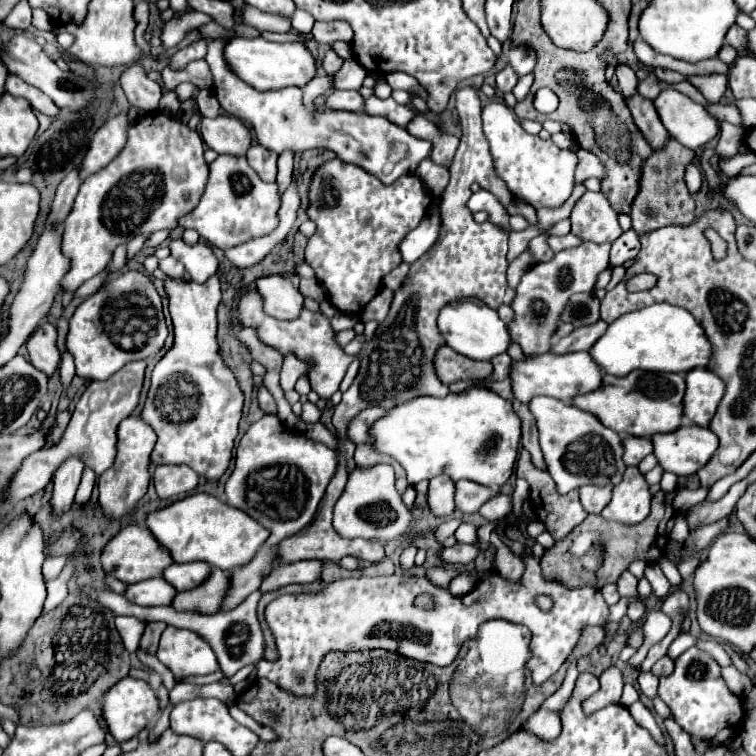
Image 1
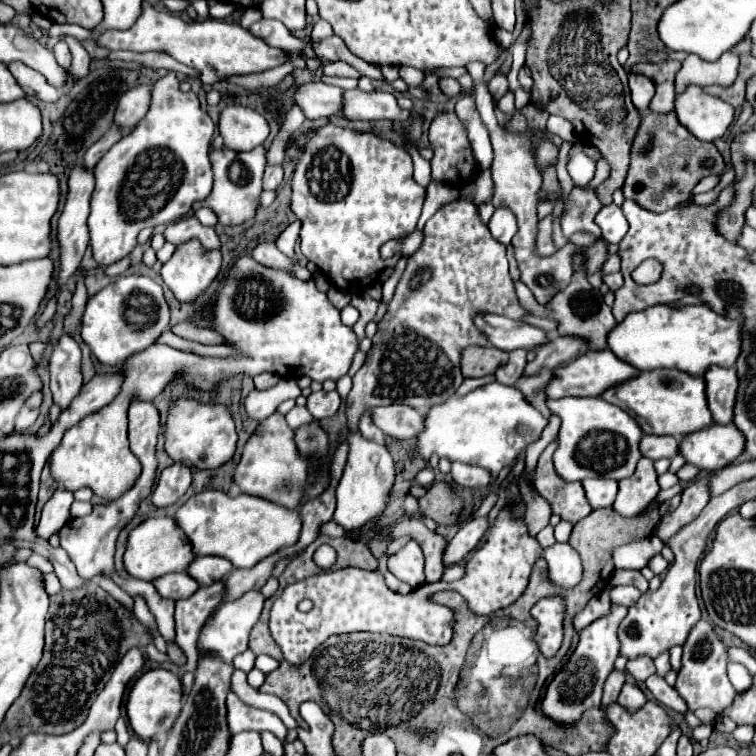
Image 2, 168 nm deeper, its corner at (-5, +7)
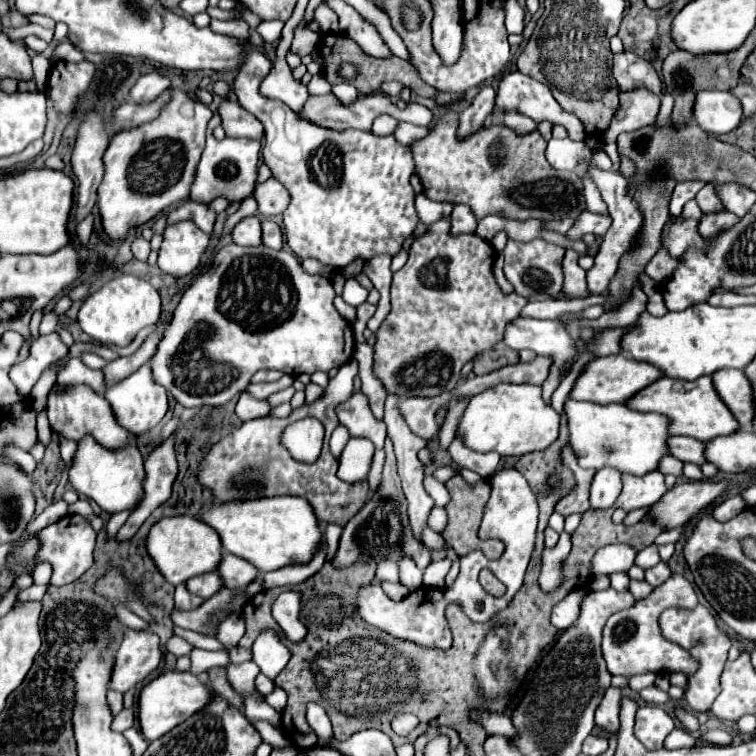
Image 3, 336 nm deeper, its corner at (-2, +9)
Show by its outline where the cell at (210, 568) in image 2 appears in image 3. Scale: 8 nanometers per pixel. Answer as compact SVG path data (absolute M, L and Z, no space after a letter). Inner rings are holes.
M223 553L217 569L215 569L221 577L221 581L229 587L229 589L237 589L237 587L245 587L247 583L251 583L255 579L255 575L259 573L257 569L253 569L253 565L249 565L247 561L243 561L241 557L235 557L231 553Z

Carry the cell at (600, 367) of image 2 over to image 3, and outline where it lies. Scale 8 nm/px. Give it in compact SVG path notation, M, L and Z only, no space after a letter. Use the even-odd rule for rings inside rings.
M625 353L597 357L583 365L569 397L577 401L595 401L595 403L625 403L629 397L633 397L633 393L641 391L645 385L653 383L659 377L661 371L655 365L633 361L631 357L625 357Z

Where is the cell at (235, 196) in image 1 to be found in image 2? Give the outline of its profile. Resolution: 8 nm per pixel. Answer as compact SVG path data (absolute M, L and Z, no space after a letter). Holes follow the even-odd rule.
M258 145L252 151L230 151L228 147L210 147L210 163L214 173L212 193L194 203L194 211L200 207L210 207L222 225L240 225L256 215L258 197L262 193L262 173L264 173L264 147Z

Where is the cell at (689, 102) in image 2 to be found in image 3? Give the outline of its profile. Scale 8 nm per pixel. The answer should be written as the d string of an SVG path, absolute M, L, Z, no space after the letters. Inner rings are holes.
M699 91L693 105L693 121L709 135L733 131L741 121L741 103L729 91Z

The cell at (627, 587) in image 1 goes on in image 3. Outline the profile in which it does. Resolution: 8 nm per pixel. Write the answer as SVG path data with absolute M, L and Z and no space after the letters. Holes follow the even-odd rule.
M631 579L631 587L629 587L629 591L633 593L635 599L643 599L643 597L647 597L647 595L653 591L653 587L651 587L647 581Z

